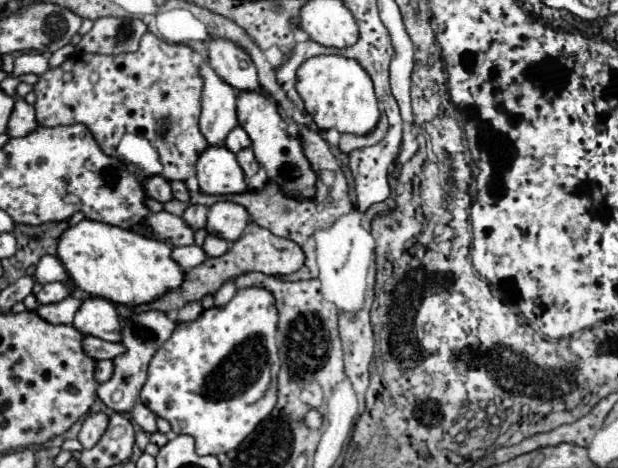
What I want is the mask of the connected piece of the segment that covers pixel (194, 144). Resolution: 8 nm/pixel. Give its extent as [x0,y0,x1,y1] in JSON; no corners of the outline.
[33,32,207,182]

